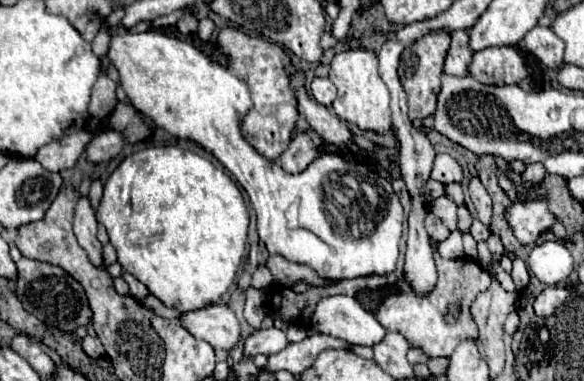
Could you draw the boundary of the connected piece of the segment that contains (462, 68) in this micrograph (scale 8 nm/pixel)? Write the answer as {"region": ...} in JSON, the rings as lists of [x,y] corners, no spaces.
{"region":[[[453,31],[451,33],[451,47],[445,57],[445,73],[455,75],[455,77],[469,75],[471,59],[473,59],[473,51],[469,49],[467,31]]]}

